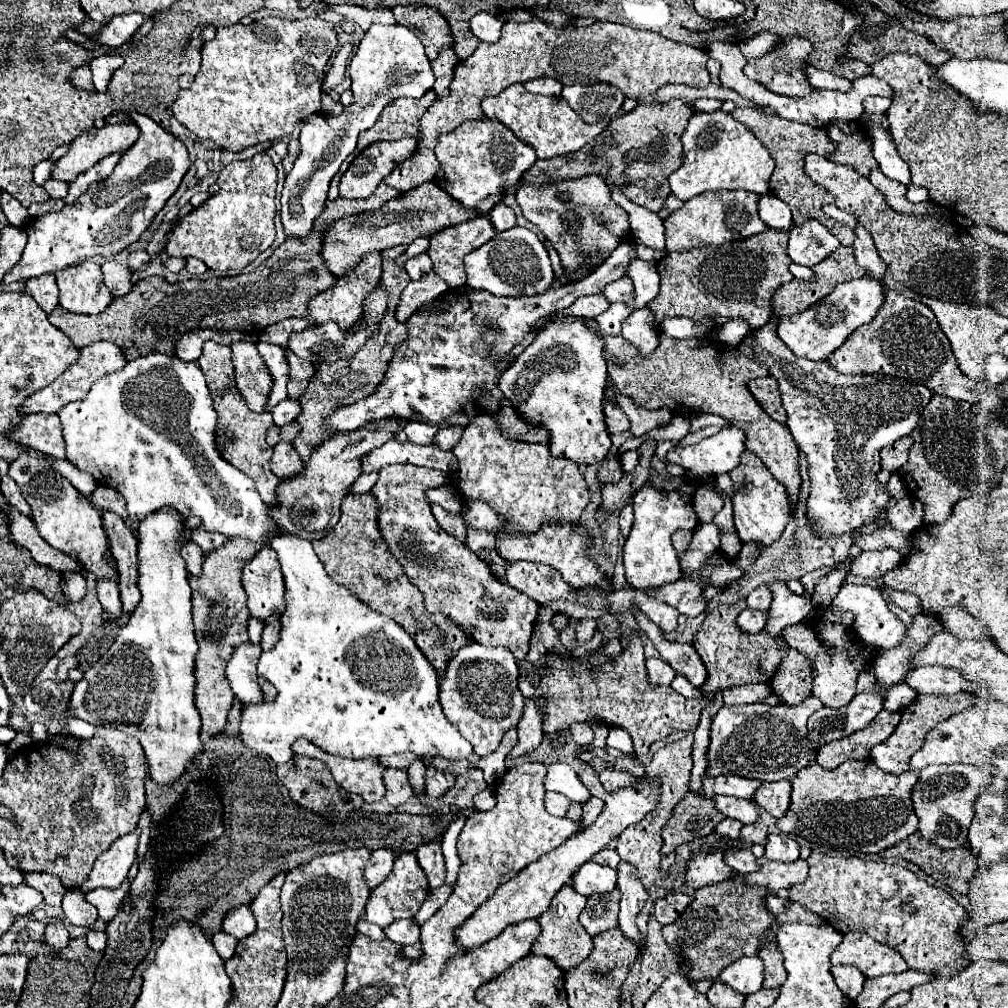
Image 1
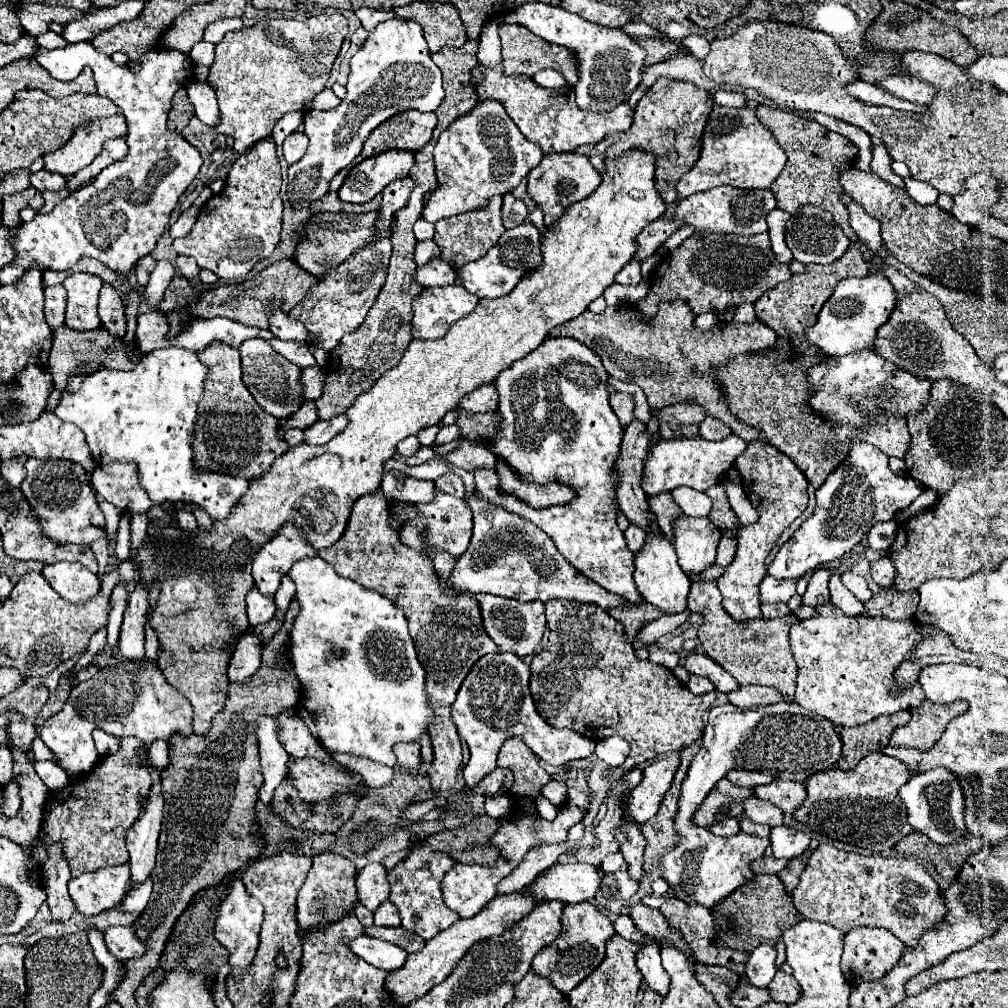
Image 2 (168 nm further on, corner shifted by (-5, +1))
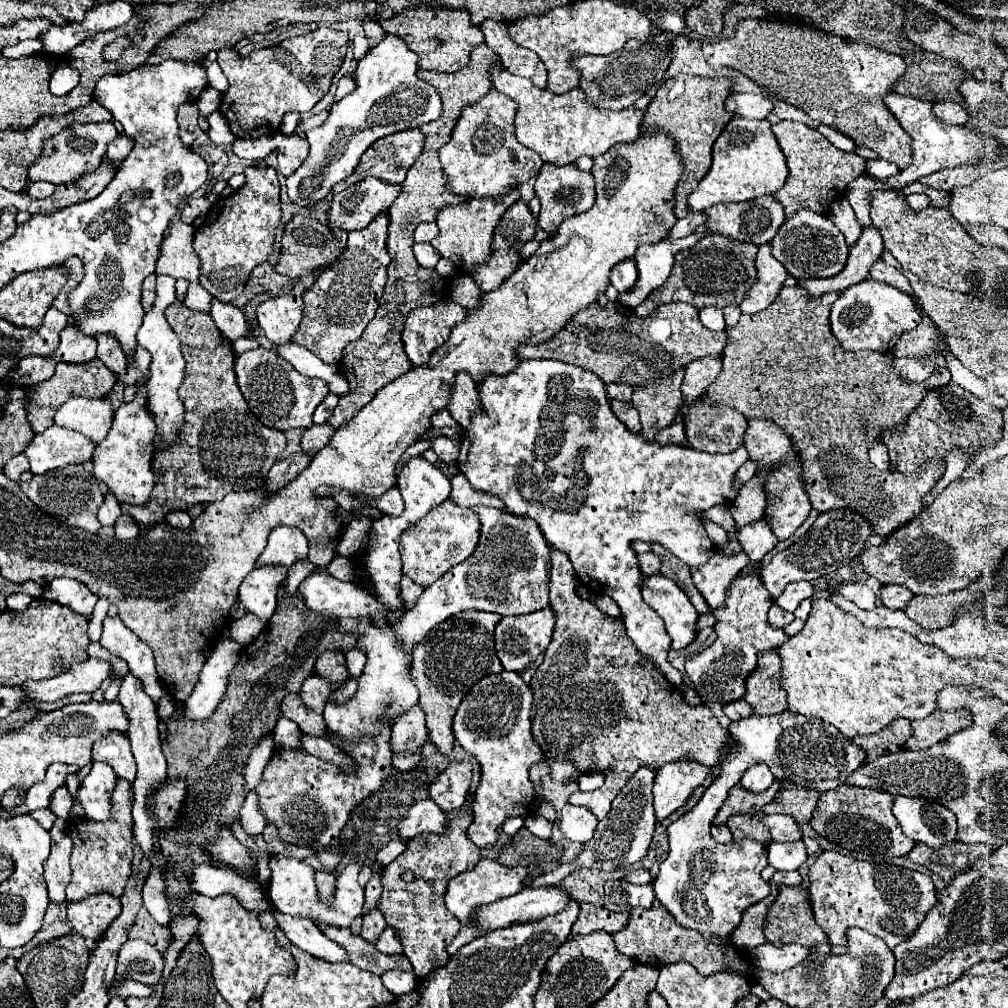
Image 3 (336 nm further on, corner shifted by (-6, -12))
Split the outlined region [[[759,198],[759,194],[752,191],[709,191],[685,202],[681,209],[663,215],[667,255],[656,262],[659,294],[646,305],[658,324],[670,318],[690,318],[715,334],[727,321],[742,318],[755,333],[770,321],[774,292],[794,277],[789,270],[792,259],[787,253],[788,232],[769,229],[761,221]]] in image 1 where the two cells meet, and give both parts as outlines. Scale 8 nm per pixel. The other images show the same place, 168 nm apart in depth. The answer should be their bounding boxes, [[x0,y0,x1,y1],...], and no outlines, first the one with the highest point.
[[663,191,768,252],[646,229,794,334]]

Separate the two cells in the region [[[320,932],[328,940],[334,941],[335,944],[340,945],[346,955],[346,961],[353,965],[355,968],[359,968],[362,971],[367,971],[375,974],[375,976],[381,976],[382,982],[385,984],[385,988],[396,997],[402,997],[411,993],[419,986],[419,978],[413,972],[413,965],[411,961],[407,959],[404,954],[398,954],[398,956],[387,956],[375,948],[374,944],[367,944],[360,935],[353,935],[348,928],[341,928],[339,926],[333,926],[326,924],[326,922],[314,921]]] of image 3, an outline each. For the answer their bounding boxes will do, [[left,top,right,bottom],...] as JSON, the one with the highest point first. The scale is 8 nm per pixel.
[[314,921,413,976],[381,970,419,997]]

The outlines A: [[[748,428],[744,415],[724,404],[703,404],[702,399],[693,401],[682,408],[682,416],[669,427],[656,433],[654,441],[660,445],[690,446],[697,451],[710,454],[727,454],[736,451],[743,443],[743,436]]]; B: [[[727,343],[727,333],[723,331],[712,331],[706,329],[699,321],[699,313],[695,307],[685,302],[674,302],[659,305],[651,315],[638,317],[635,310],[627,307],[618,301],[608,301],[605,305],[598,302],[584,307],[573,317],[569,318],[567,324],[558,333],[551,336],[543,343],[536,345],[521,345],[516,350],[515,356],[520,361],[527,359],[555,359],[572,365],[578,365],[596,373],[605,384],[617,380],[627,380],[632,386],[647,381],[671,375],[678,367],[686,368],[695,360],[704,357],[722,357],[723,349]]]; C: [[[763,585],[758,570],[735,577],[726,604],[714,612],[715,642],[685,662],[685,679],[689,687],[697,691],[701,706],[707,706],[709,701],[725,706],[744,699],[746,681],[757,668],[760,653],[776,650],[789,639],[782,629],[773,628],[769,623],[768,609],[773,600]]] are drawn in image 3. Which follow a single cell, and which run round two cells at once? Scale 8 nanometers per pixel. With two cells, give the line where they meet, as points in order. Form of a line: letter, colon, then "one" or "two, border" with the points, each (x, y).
A: two, border (680, 418), (684, 426), (688, 445)
B: one
C: one

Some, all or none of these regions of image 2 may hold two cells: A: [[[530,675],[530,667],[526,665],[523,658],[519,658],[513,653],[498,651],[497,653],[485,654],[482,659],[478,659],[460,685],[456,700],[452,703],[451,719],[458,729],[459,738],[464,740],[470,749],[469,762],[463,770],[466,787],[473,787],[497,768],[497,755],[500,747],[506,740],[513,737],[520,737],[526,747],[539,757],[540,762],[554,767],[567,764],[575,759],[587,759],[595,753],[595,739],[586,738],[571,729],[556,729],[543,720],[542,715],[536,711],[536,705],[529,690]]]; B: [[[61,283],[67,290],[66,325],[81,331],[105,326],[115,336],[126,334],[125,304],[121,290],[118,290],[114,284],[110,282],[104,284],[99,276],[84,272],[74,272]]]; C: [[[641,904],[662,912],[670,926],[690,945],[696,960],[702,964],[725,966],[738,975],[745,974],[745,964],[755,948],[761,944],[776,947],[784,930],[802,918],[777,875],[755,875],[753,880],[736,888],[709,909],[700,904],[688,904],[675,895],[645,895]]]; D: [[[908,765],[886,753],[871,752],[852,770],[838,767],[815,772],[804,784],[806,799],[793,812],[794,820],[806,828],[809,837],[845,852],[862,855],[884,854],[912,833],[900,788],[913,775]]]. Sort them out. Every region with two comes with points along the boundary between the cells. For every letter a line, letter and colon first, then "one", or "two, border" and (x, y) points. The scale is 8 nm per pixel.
A: one
B: two, border (104, 284), (100, 288), (97, 304), (97, 313), (101, 325)
C: two, border (709, 909), (713, 918), (714, 939), (719, 944), (732, 950), (743, 951), (748, 955)
D: one

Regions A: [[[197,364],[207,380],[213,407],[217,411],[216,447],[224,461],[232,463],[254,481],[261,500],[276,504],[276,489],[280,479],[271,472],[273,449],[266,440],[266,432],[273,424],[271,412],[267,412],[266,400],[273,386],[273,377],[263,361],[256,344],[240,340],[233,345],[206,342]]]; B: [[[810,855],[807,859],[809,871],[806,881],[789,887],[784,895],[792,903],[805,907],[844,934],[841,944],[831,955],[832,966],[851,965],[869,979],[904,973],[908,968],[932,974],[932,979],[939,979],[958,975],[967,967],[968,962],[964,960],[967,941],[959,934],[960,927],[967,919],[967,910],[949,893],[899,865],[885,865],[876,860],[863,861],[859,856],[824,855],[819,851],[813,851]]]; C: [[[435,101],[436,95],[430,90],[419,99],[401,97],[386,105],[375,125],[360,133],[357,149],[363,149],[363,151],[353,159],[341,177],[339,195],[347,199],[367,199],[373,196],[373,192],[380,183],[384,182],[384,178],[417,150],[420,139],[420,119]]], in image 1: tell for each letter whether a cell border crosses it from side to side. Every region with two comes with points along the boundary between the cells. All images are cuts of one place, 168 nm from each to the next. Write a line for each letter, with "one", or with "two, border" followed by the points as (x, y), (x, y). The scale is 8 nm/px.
A: two, border (231, 346), (231, 363), (235, 386), (238, 392), (254, 412), (266, 412)
B: two, border (844, 934), (849, 931), (862, 931), (875, 940), (892, 946), (908, 967)
C: two, border (417, 140), (411, 136), (405, 136), (396, 140), (380, 140), (369, 144), (363, 149)

